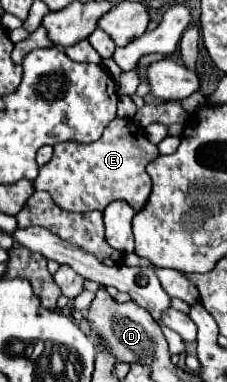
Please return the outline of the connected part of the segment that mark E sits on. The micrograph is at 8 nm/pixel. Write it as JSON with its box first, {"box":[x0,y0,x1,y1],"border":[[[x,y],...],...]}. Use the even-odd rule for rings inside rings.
{"box":[34,117,160,211],"border":[[[116,117],[104,129],[102,137],[94,143],[56,143],[54,155],[50,163],[40,167],[34,187],[48,191],[52,195],[52,201],[66,211],[104,211],[104,207],[114,199],[124,199],[138,211],[152,191],[152,181],[146,173],[146,165],[154,161],[158,155],[160,153],[148,151],[146,133],[138,123],[134,123],[132,119]]]}

